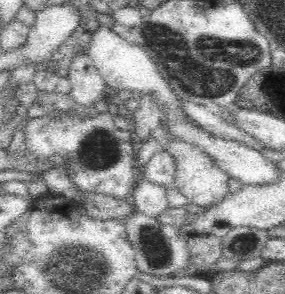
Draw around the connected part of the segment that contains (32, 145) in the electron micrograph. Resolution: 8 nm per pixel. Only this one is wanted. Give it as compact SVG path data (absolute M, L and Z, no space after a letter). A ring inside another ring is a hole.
M114 110L98 113L98 116L78 120L67 114L52 119L49 114L29 118L24 125L24 142L21 151L31 154L34 167L40 160L51 158L53 164L45 163L43 171L66 167L70 180L87 194L105 194L122 202L131 202L131 197L141 177L137 166L136 152L130 132L116 127Z

